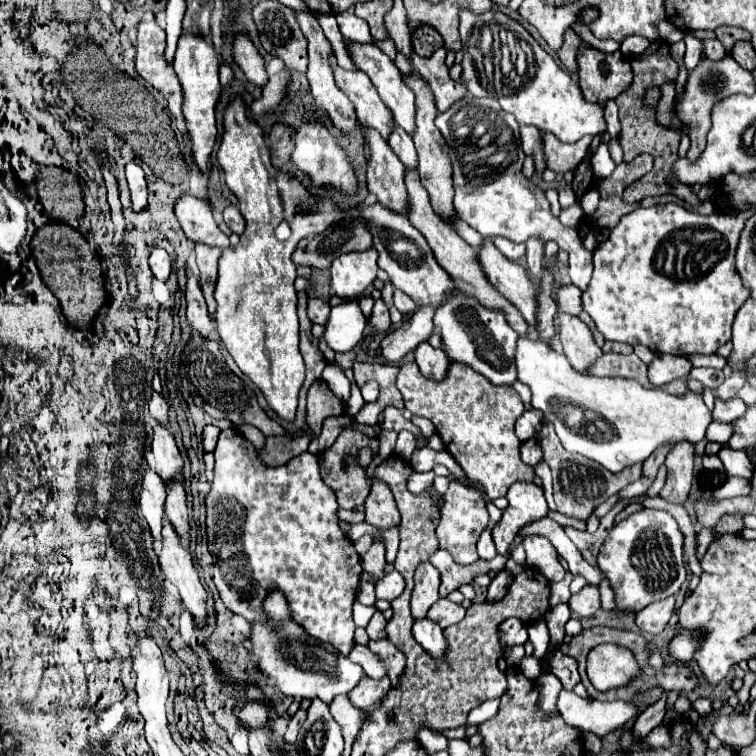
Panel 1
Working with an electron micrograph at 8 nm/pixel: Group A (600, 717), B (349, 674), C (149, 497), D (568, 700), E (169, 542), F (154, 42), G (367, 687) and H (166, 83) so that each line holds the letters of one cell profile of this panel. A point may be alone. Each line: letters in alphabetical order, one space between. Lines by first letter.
A D
B
C
E
F H
G

